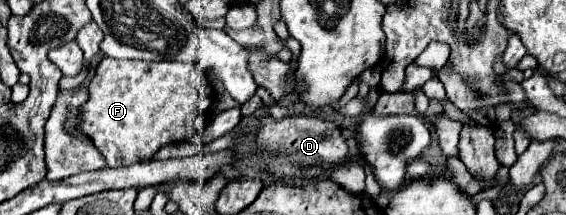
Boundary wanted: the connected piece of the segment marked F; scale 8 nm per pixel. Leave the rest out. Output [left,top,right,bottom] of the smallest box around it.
[80,57,212,169]

